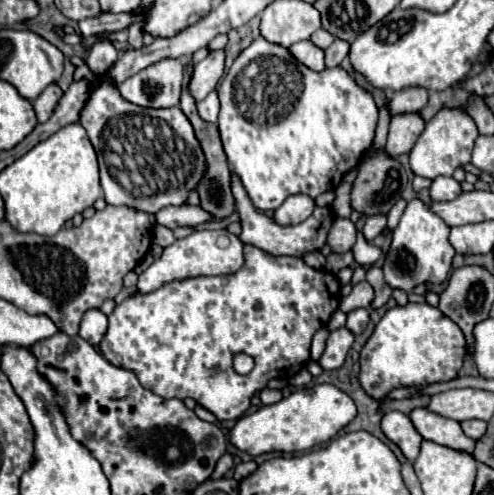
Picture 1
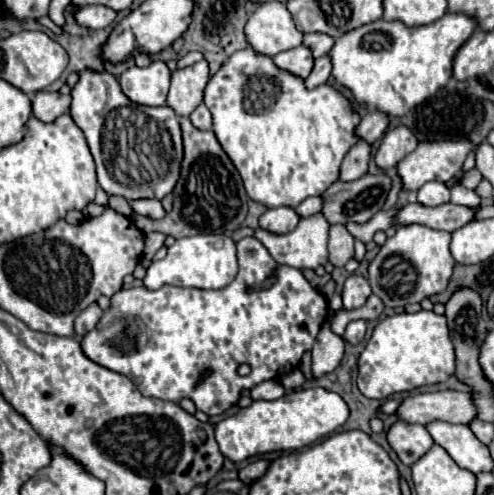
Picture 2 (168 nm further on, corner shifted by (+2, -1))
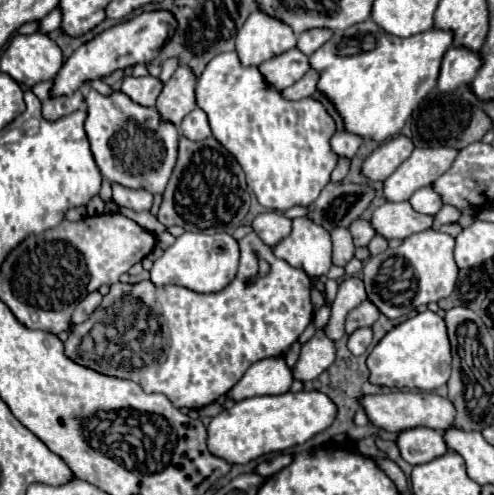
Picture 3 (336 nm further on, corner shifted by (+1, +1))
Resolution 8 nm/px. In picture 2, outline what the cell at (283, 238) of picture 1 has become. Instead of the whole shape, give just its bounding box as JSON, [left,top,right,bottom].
[255,212,329,270]

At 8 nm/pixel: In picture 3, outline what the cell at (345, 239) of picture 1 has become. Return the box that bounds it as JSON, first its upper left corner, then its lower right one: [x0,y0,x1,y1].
[330,226,354,266]

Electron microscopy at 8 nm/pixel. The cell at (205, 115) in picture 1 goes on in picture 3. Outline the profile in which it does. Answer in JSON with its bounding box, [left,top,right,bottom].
[180,108,212,140]

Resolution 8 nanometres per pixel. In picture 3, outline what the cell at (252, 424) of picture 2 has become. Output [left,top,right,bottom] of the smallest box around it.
[206,392,336,464]

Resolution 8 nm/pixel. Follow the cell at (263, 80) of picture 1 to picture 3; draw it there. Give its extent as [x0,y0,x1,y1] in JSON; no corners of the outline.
[196,52,338,212]

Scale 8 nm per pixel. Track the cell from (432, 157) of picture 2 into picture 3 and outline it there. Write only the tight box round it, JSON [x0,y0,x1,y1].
[384,148,458,202]

